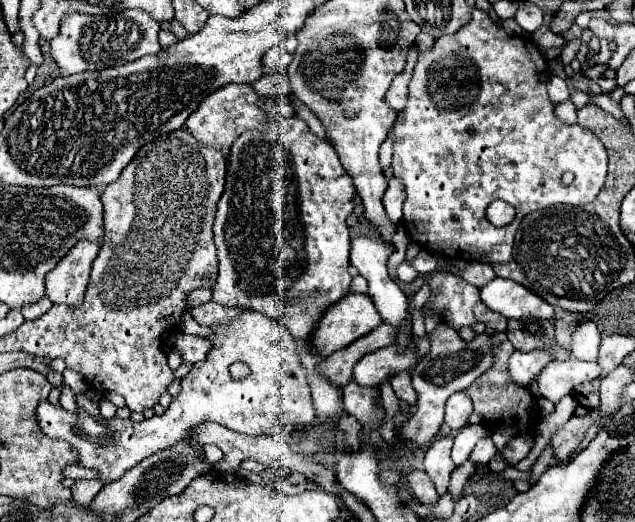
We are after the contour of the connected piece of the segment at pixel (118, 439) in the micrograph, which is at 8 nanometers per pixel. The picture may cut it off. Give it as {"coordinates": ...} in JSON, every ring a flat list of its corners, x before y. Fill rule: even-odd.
{"coordinates":[[244,310,230,324,216,326,214,330,216,336,210,338,214,346,208,352,208,358,194,364,188,376,182,378,180,394,170,402,162,416,154,416,142,422,132,422,130,418,96,420,82,410,70,414,62,406,54,406,44,400,38,406,38,422,42,432,50,438,62,438,70,442,78,450,78,466,98,470,100,480,108,484,118,480,142,458,148,458,180,440,186,440,190,436,188,430,192,430,192,426,198,426,200,422,216,422,234,432,258,436,286,422,308,424,314,420,308,382,304,378,304,370,298,364,300,360,296,358,296,342,292,342,292,334,288,334,288,330,280,326,280,322,260,312],[234,362,246,362,250,366,250,374,242,380,232,380,228,366],[76,430,88,436,112,436,112,442,100,448,86,438,80,438]]}

